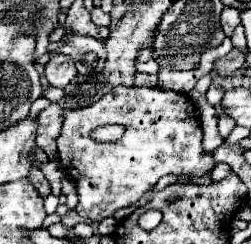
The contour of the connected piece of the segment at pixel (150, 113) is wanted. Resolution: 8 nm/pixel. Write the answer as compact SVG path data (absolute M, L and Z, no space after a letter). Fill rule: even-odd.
M118 86L90 108L66 110L57 146L63 171L76 182L80 196L76 212L94 222L136 204L166 174L208 176L216 166L212 152L202 148L196 104L188 94L162 88ZM102 124L120 124L126 132L118 142L102 144L90 138L90 130Z

